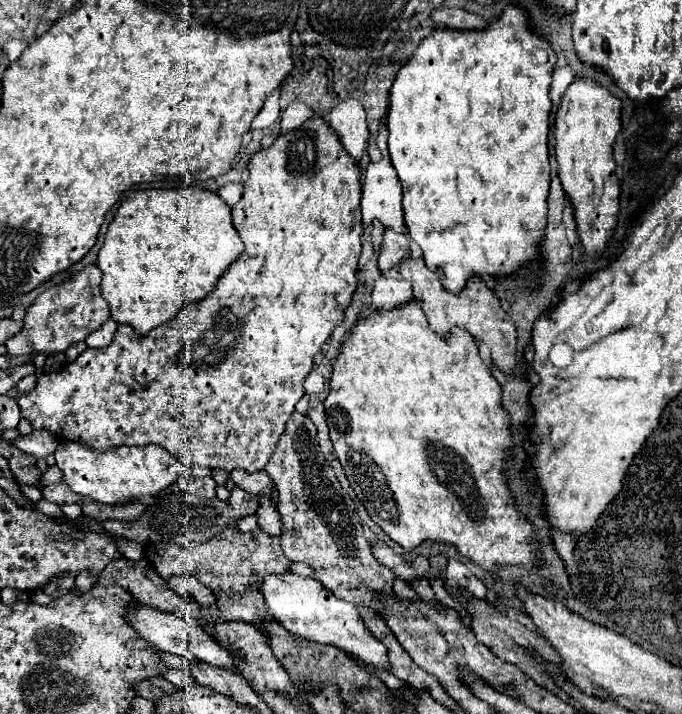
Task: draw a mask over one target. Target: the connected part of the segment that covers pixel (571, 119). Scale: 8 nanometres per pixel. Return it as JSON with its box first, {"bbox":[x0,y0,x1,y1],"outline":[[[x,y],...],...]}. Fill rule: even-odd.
{"bbox":[554,79,620,257],"outline":[[[574,79],[556,113],[554,155],[558,163],[558,179],[570,207],[574,209],[576,231],[582,247],[590,257],[604,253],[618,223],[620,187],[614,173],[616,161],[612,155],[612,145],[620,133],[620,109],[620,99],[596,85],[592,79]]]}

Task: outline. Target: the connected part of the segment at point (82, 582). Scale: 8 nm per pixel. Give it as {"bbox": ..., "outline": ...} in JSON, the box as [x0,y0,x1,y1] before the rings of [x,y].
{"bbox":[76,571,94,593],"outline":[[[84,571],[84,573],[80,573],[80,575],[76,575],[76,589],[80,591],[80,593],[86,593],[86,591],[90,591],[92,589],[92,585],[94,585],[94,577],[92,577],[92,573],[88,573],[88,571]]]}

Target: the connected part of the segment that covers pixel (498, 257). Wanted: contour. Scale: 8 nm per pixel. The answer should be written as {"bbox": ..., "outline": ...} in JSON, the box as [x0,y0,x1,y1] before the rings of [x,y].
{"bbox":[388,5,556,293],"outline":[[[510,5],[504,9],[504,13],[488,25],[484,31],[448,31],[448,29],[436,29],[432,35],[422,39],[418,45],[414,57],[410,63],[406,63],[392,89],[390,89],[390,111],[388,111],[388,151],[392,165],[398,173],[398,179],[402,181],[402,207],[404,207],[404,221],[408,235],[420,245],[422,257],[426,261],[428,269],[442,269],[442,285],[450,293],[460,293],[468,279],[480,277],[486,281],[500,281],[508,275],[516,273],[522,267],[528,267],[536,277],[540,275],[540,243],[546,235],[546,197],[550,189],[550,161],[548,161],[548,119],[550,119],[550,83],[552,83],[552,71],[556,63],[556,55],[552,47],[538,35],[534,35],[528,29],[528,17],[522,9]]]}

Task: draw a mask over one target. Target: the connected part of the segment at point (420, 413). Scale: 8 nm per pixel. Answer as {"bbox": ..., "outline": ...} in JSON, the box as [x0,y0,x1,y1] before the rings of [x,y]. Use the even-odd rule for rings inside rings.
{"bbox":[326,301,544,571],"outline":[[[412,301],[412,303],[404,305],[402,309],[376,313],[376,315],[368,317],[366,321],[356,323],[354,329],[350,329],[350,339],[344,341],[342,351],[334,363],[330,387],[332,387],[330,395],[326,397],[328,427],[330,427],[334,451],[344,467],[344,473],[350,481],[350,487],[356,491],[356,497],[364,503],[370,519],[392,541],[396,541],[404,551],[410,553],[424,541],[440,541],[440,543],[452,543],[460,551],[460,555],[468,557],[472,563],[480,565],[484,571],[494,571],[498,567],[508,567],[508,565],[522,565],[526,569],[544,565],[542,545],[536,539],[538,531],[526,519],[526,515],[516,509],[516,501],[510,495],[506,475],[504,475],[504,471],[508,469],[510,457],[512,457],[514,441],[512,441],[512,433],[510,433],[510,415],[500,403],[502,389],[500,389],[498,381],[492,377],[492,373],[488,371],[488,367],[482,363],[482,359],[478,355],[478,347],[470,339],[468,331],[462,331],[460,327],[456,327],[450,331],[450,339],[440,337],[438,333],[434,333],[428,327],[426,315],[418,301]]]}

